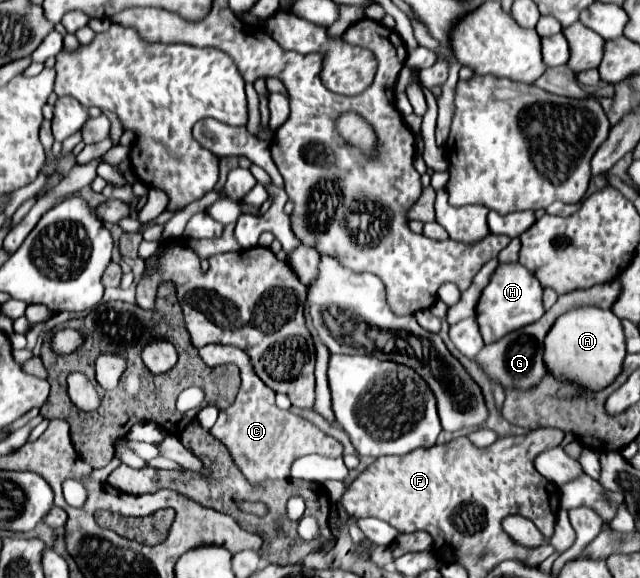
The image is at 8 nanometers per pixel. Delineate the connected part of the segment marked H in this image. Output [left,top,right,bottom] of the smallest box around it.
[477,262,545,344]

